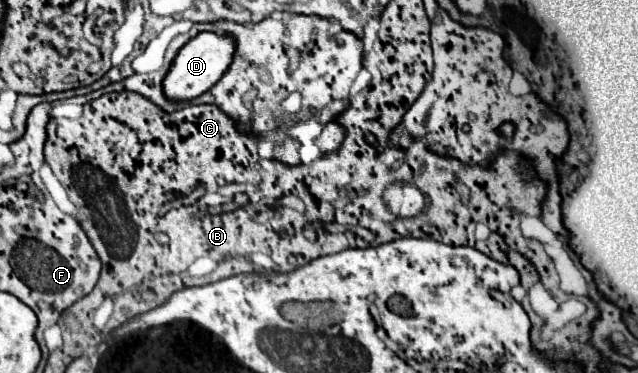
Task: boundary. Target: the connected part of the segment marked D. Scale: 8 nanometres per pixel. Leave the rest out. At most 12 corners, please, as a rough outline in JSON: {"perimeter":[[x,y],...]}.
{"perimeter":[[198,33],[164,79],[166,97],[206,93],[236,53],[230,33]]}

